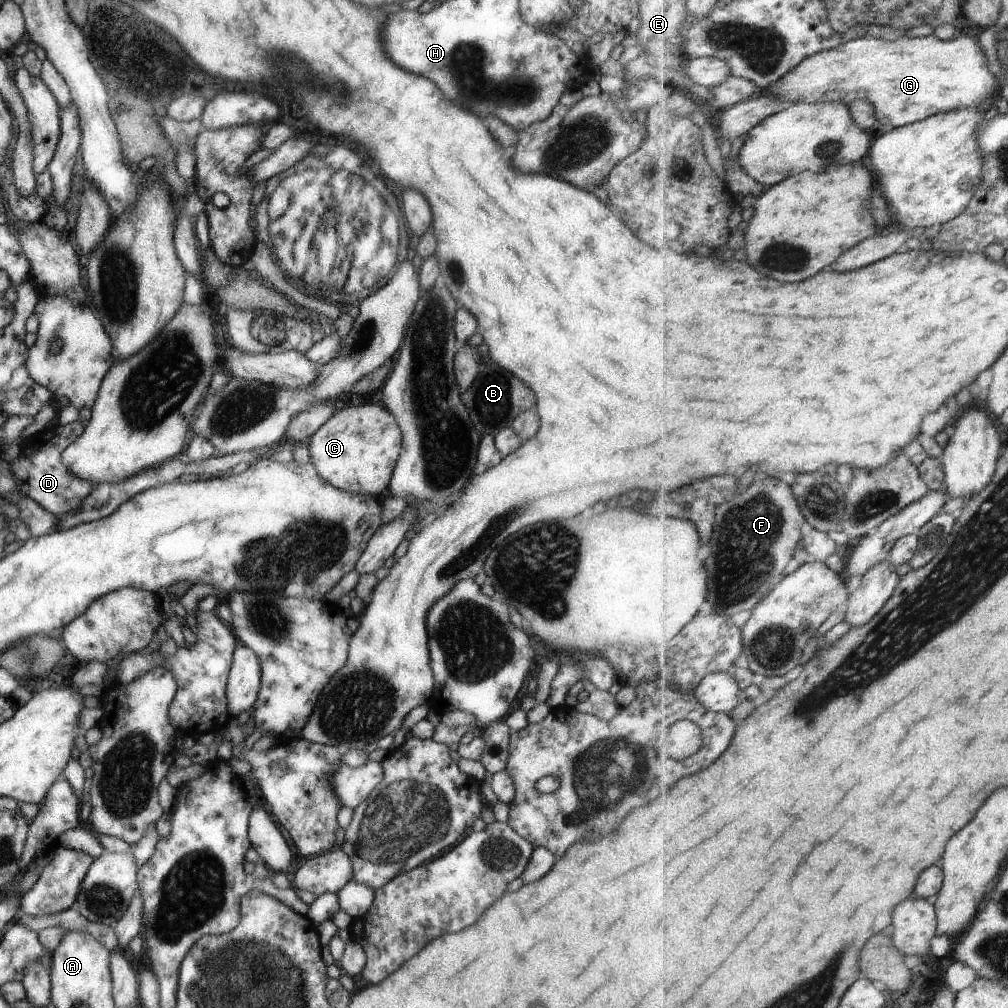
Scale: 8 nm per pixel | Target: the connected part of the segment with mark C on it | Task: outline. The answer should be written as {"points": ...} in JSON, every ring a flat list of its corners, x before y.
{"points":[[359,404,337,410,311,438,308,452,317,475,333,488,349,494,381,498,401,452,401,432,395,418,377,404]]}

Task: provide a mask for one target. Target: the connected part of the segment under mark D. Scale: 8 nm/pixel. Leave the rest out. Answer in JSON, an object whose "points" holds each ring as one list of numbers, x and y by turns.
{"points":[[78,421,69,422,69,424,57,424,52,428,43,429,27,440,23,440,19,454,14,460,7,463,11,474,15,474,15,470,27,470,27,478,23,482,17,482,16,495,27,496,39,504,45,512,53,515,65,514,65,512,79,508,81,500,97,485,75,478,61,464,60,455,69,446,71,440,81,435,83,428]]}

